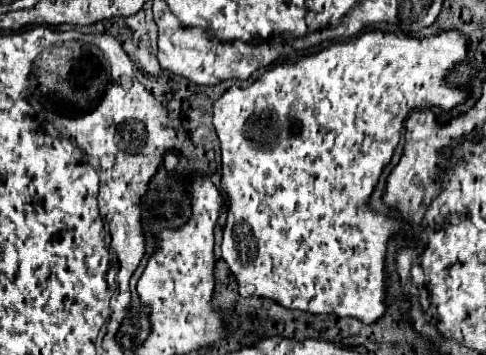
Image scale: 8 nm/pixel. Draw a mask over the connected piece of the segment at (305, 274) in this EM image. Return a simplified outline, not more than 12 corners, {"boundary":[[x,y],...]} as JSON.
{"boundary":[[366,31],[212,107],[242,297],[386,315],[368,201],[468,53]]}

